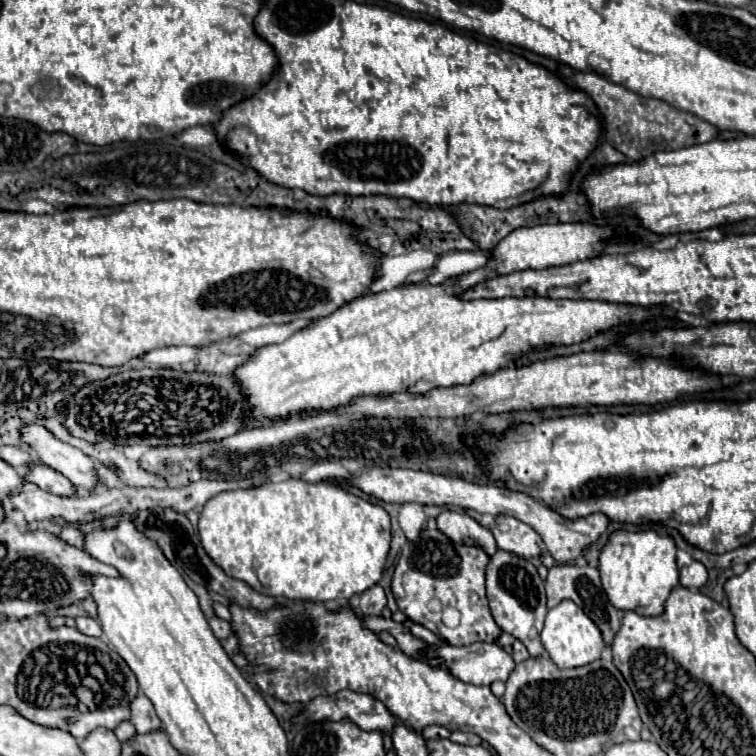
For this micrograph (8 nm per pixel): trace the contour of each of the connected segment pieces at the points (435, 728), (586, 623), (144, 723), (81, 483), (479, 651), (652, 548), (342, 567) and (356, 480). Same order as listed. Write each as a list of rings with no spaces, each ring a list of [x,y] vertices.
[[[432,725],[432,727],[426,727],[424,731],[422,731],[422,735],[426,737],[426,739],[448,739],[450,737],[450,731],[446,729],[446,727],[440,727],[440,725]]]
[[[562,601],[554,609],[548,611],[544,629],[540,633],[542,645],[548,651],[550,659],[558,667],[582,667],[602,657],[604,651],[604,639],[598,629],[598,625],[574,603],[574,601]]]
[[[138,695],[136,701],[130,705],[130,721],[136,727],[138,733],[150,733],[156,729],[162,729],[162,723],[158,715],[154,713],[154,707],[146,695]]]
[[[36,423],[22,425],[20,439],[38,455],[38,459],[44,465],[60,471],[76,487],[92,491],[98,485],[100,475],[96,469],[96,461],[84,455],[80,449],[54,437],[54,433],[48,431],[44,425]]]
[[[474,643],[468,647],[432,645],[428,657],[442,657],[450,675],[472,685],[490,685],[492,681],[508,681],[516,663],[498,643]]]
[[[612,531],[608,543],[600,549],[598,563],[602,587],[616,609],[636,609],[644,615],[660,615],[668,593],[678,585],[676,543],[672,537],[660,537],[656,531]]]
[[[304,479],[268,481],[260,487],[224,491],[212,497],[198,521],[204,551],[230,577],[248,583],[252,589],[286,599],[308,599],[320,603],[346,603],[354,593],[376,585],[390,549],[390,515],[384,507],[352,495],[336,483],[308,483]]]
[[[372,469],[366,475],[350,477],[350,483],[354,483],[358,489],[362,489],[368,495],[374,495],[386,503],[420,503],[420,505],[456,505],[464,509],[474,509],[478,513],[490,513],[490,515],[510,515],[526,525],[530,525],[546,543],[546,549],[558,563],[572,561],[576,557],[582,557],[582,551],[586,545],[594,543],[608,527],[608,519],[602,513],[592,513],[588,517],[578,519],[566,519],[552,511],[550,507],[542,505],[540,501],[532,499],[530,495],[492,487],[492,485],[476,485],[470,481],[464,481],[460,477],[446,477],[446,475],[432,475],[412,469]]]

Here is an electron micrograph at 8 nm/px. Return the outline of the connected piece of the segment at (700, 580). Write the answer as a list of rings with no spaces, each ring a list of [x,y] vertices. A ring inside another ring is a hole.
[[[692,561],[692,565],[680,569],[680,585],[688,587],[688,589],[702,587],[706,583],[706,579],[708,579],[708,571],[700,561]]]

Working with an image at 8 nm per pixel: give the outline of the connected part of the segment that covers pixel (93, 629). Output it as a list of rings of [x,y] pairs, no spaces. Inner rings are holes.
[[[76,617],[76,627],[84,633],[84,635],[90,635],[90,637],[100,637],[102,635],[102,627],[96,623],[96,619],[92,617]]]

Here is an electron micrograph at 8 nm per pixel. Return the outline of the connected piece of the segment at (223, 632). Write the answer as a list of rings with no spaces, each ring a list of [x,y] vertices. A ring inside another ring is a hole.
[[[217,616],[210,617],[210,619],[208,619],[208,625],[210,625],[212,633],[214,633],[219,640],[226,639],[233,634],[230,629],[230,624]]]

